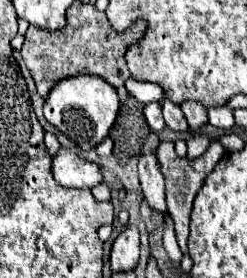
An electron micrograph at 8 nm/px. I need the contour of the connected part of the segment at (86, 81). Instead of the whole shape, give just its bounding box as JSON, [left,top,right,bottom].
[44,75,120,151]

